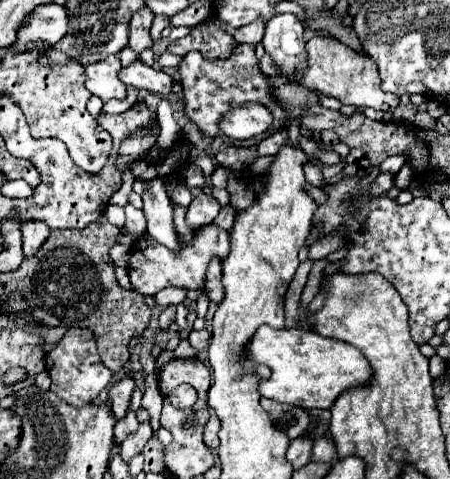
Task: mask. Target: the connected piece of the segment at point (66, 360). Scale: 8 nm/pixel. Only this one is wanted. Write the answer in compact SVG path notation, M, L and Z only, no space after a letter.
M80 327L70 329L62 337L62 341L50 351L50 355L46 355L46 369L50 371L52 379L50 391L74 407L92 403L112 379L112 371L106 369L106 365L98 355L94 333L90 329L80 329Z

